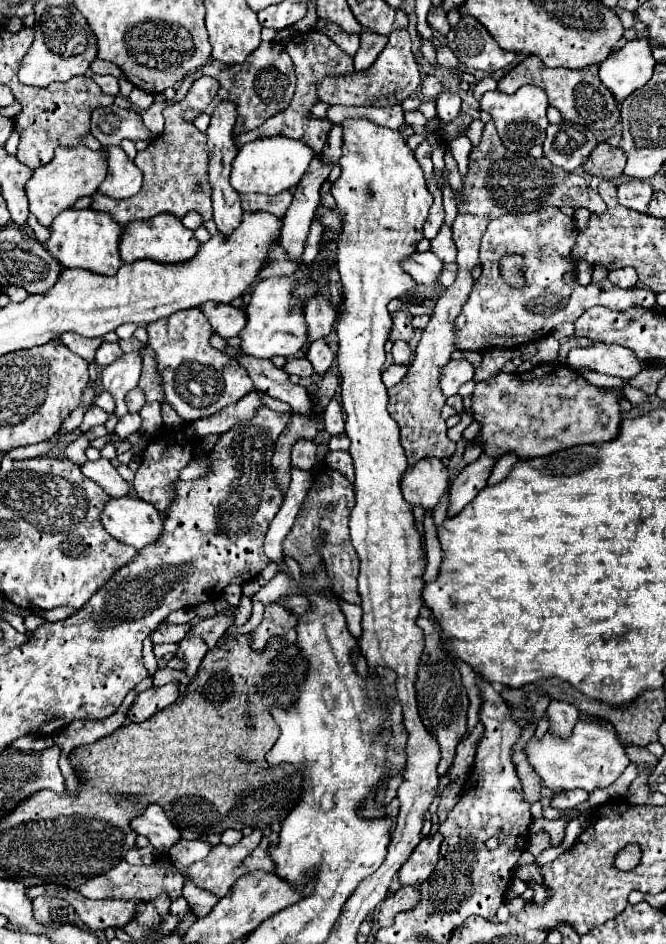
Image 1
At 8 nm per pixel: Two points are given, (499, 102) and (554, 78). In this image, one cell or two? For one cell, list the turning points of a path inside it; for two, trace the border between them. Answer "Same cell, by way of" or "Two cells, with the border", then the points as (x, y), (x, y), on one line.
Two cells, with the border (498, 90), (512, 95), (522, 86), (528, 84), (536, 85), (547, 94), (548, 106)

